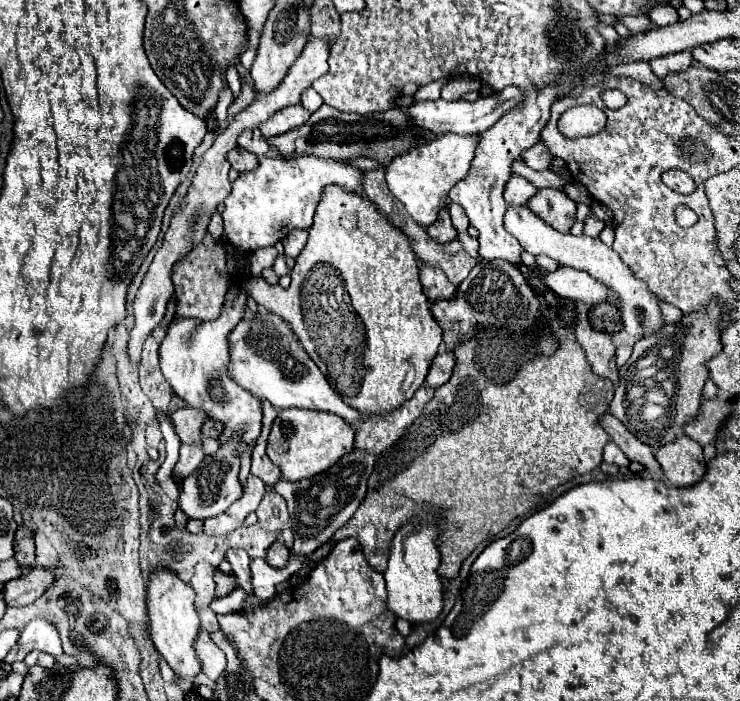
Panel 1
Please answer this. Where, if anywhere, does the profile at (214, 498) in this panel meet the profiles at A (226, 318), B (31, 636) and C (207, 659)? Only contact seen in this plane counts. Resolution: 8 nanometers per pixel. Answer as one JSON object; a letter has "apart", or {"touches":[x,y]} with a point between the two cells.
{"A":{"touches":[236,445]},"B":"apart","C":"apart"}

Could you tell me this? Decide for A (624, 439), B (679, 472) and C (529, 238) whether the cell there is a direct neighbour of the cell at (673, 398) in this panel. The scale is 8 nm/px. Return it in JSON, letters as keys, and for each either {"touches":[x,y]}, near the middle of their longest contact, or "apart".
{"A":{"touches":[630,431]},"B":{"touches":[668,442]},"C":{"touches":[652,333]}}

